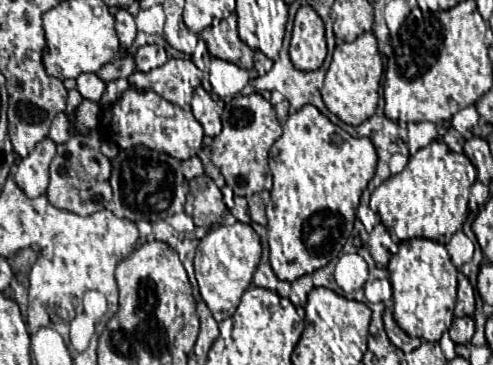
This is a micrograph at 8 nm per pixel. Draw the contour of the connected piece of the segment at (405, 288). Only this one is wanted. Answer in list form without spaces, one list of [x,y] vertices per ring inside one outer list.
[[[409,239],[399,243],[399,251],[391,257],[389,281],[393,285],[395,321],[409,335],[435,343],[449,329],[453,321],[457,267],[451,263],[445,245],[431,239]]]

